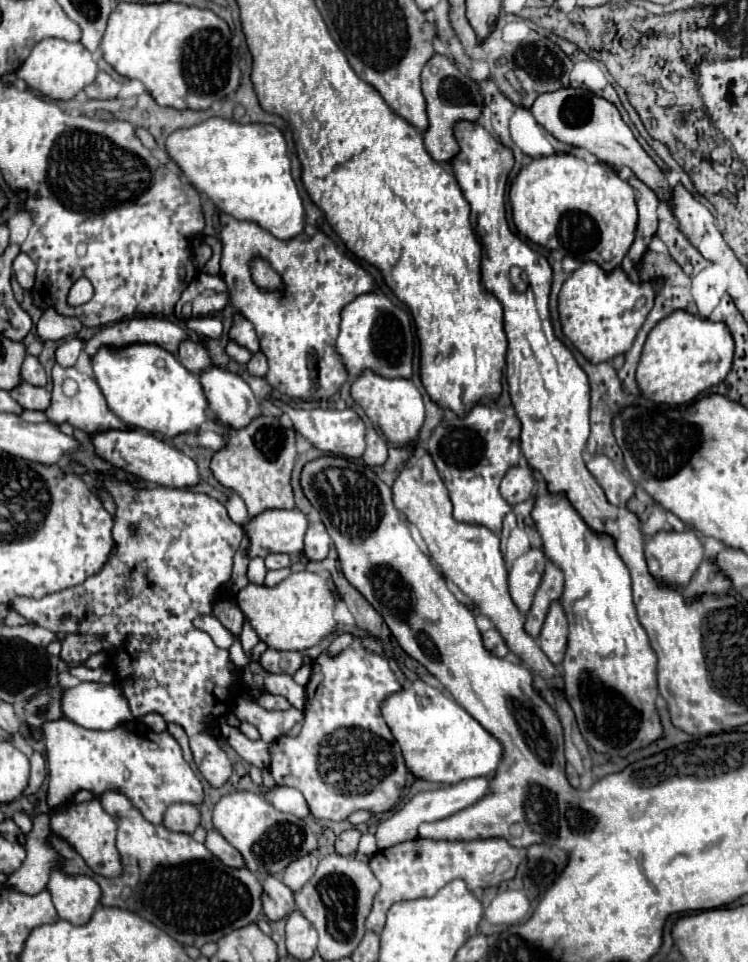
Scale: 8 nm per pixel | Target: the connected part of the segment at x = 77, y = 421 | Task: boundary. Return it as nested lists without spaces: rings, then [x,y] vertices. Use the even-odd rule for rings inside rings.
[[[55,365],[55,367],[53,367],[51,377],[53,377],[53,399],[51,399],[49,411],[45,411],[45,415],[47,415],[47,419],[49,419],[51,423],[59,425],[59,423],[65,423],[65,421],[67,421],[67,423],[71,423],[73,427],[77,427],[77,429],[81,429],[81,431],[87,431],[87,433],[93,433],[93,435],[95,435],[95,433],[105,433],[105,431],[111,431],[111,429],[117,429],[117,431],[129,431],[129,429],[131,429],[131,425],[123,423],[111,409],[107,409],[105,397],[103,397],[103,393],[101,393],[99,385],[97,385],[91,377],[79,373],[75,367],[65,367],[65,369],[63,369],[61,365]],[[67,377],[75,379],[77,385],[79,385],[79,393],[77,393],[75,397],[65,397],[63,391],[61,391],[61,383],[63,383],[63,379],[67,379]]]

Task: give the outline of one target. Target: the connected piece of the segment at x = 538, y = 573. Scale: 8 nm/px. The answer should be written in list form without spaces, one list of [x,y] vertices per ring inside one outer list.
[[[531,549],[513,561],[509,569],[509,593],[521,613],[527,613],[535,591],[543,579],[547,557],[541,549]]]

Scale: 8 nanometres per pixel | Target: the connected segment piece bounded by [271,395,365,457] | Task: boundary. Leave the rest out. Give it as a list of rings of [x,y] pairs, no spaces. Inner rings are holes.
[[[271,395],[271,401],[283,409],[283,413],[287,413],[293,421],[293,427],[297,429],[297,433],[301,433],[305,439],[309,439],[317,449],[325,451],[325,453],[333,453],[333,455],[343,455],[343,457],[361,457],[365,451],[365,427],[361,417],[353,411],[353,409],[345,409],[345,411],[337,411],[337,409],[293,409],[289,405],[285,405],[283,401],[279,401],[277,397]]]

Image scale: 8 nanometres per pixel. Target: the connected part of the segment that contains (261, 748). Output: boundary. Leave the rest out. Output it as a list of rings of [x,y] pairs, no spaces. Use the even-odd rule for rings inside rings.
[[[223,721],[223,741],[227,745],[231,745],[247,763],[251,763],[259,769],[267,769],[269,759],[271,759],[271,755],[269,755],[271,745],[269,743],[265,743],[261,739],[259,741],[247,739],[243,733],[239,733],[235,727],[227,725],[225,721]]]

